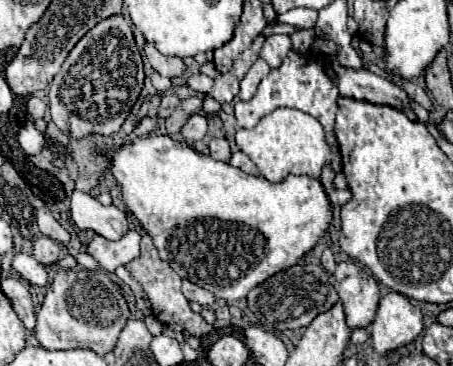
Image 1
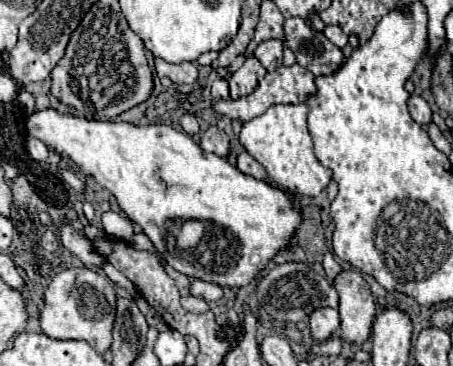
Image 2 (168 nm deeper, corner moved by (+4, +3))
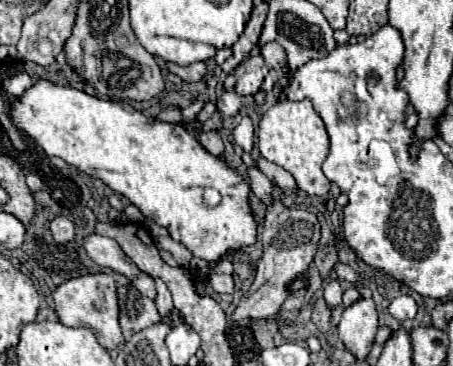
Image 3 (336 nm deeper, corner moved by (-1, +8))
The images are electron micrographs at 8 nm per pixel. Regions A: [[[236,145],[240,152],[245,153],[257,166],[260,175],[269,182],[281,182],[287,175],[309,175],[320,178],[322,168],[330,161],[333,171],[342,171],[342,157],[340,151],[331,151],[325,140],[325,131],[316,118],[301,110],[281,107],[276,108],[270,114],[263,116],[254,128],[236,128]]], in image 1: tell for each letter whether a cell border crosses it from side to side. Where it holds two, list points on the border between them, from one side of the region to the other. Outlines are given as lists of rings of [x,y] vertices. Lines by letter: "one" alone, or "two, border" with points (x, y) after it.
A: one

